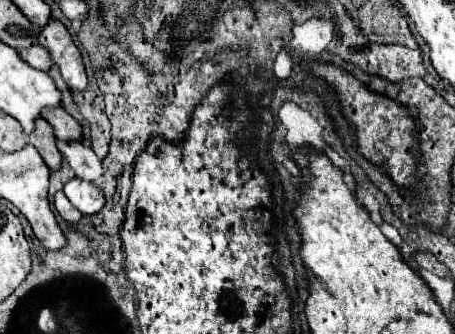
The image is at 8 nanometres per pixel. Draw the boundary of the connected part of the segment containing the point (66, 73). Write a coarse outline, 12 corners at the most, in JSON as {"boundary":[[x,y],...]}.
{"boundary":[[50,20],[40,44],[72,92],[86,90],[80,50],[66,26]]}

